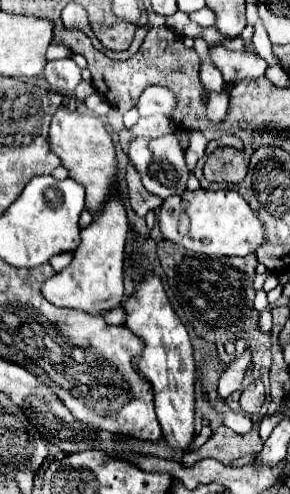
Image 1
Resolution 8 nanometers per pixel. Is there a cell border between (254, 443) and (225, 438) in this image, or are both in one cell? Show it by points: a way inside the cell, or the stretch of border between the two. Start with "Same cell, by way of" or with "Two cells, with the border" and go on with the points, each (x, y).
Same cell, by way of (240, 442)

